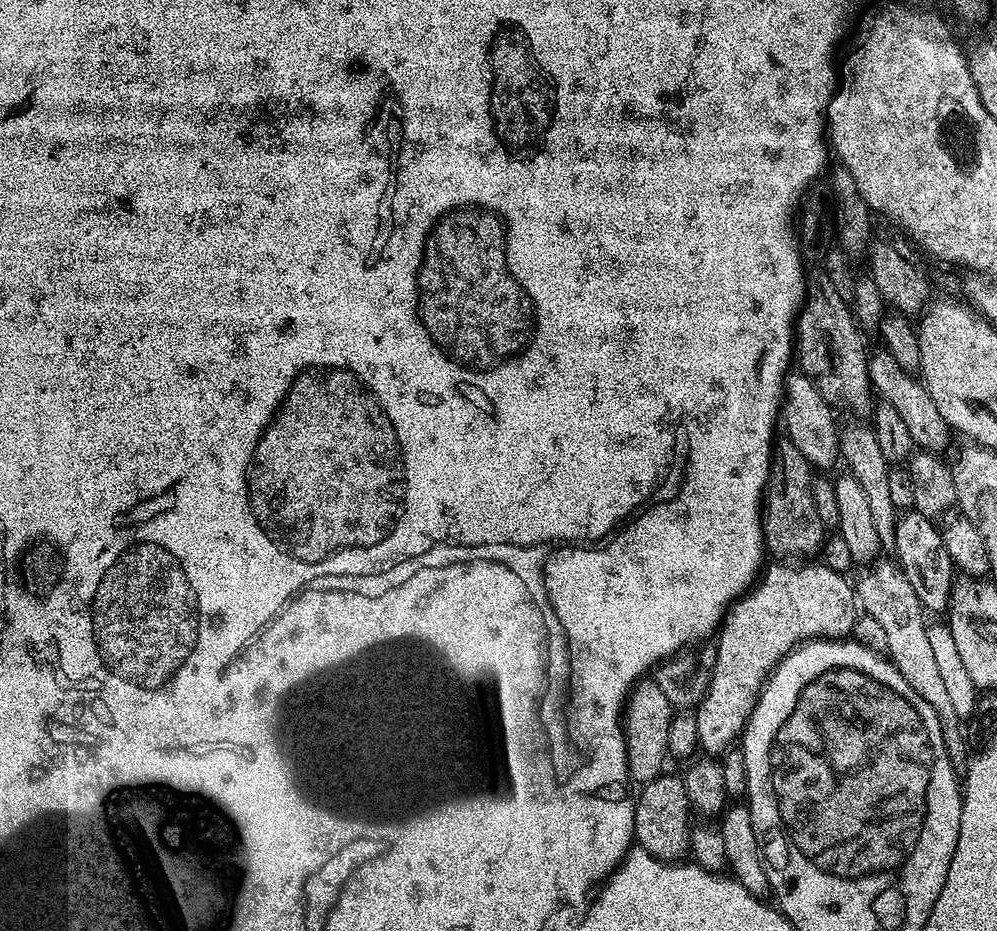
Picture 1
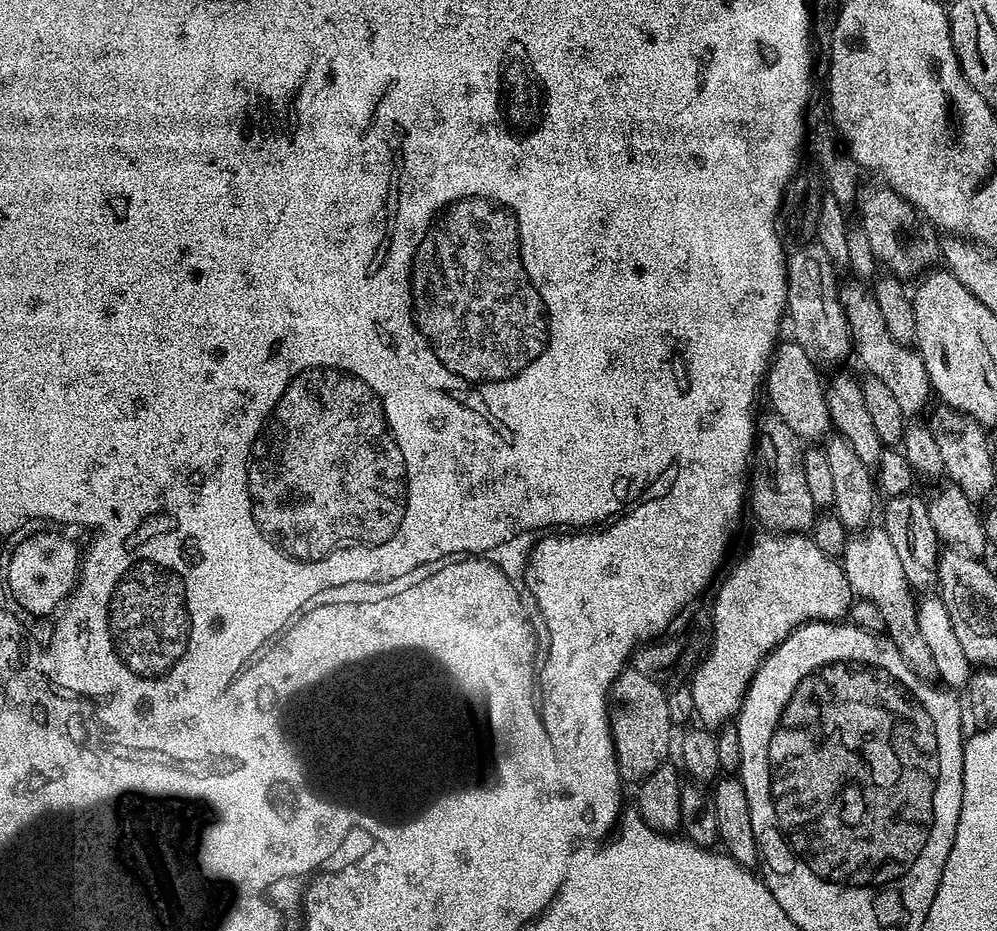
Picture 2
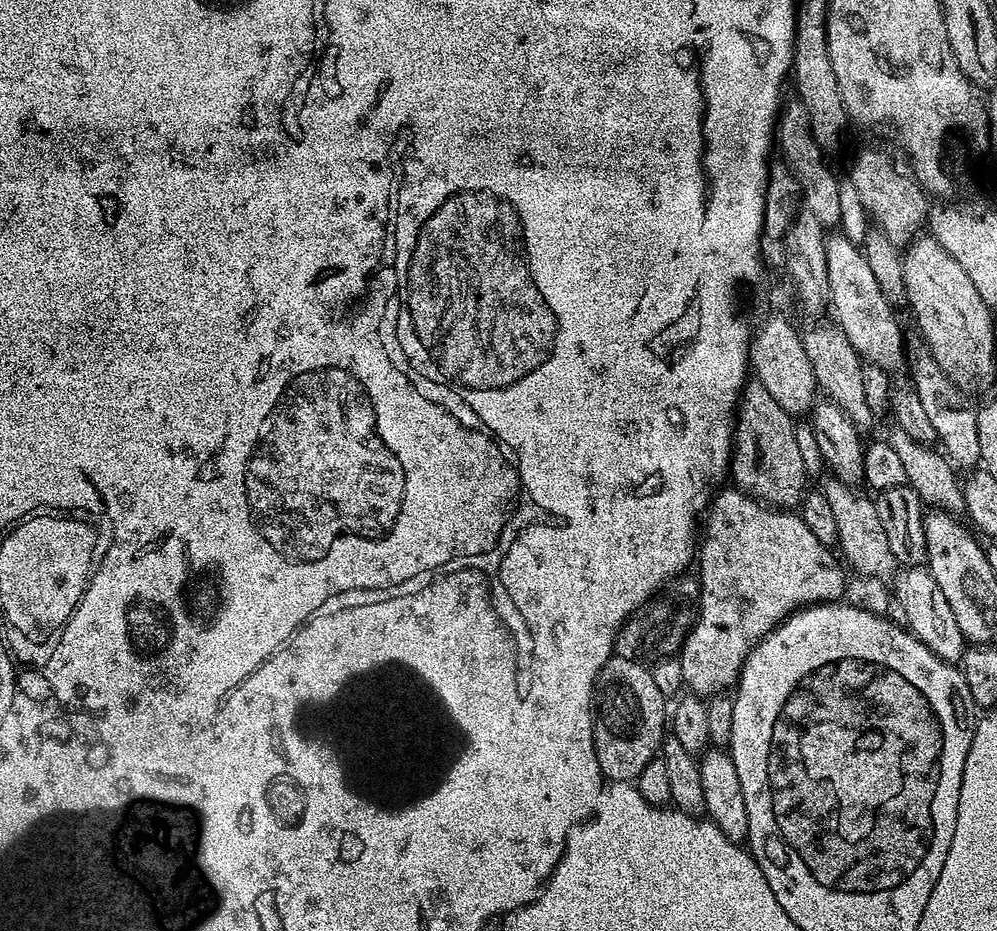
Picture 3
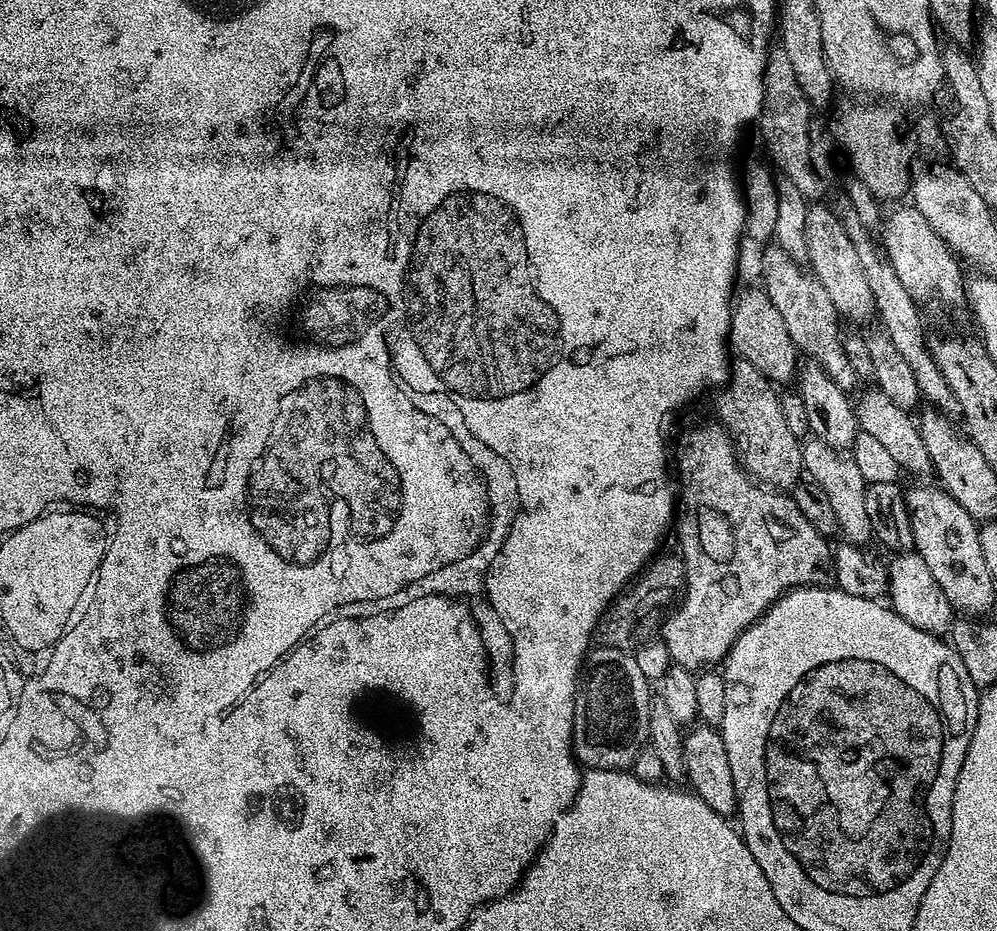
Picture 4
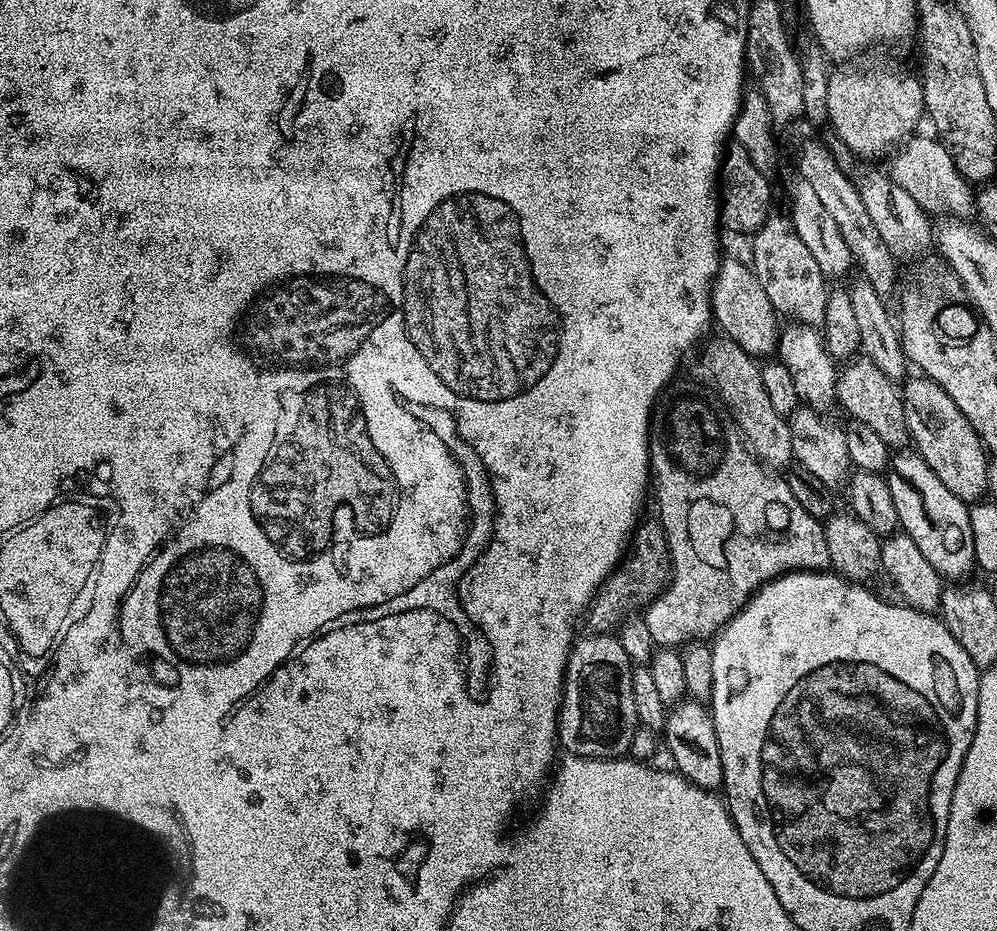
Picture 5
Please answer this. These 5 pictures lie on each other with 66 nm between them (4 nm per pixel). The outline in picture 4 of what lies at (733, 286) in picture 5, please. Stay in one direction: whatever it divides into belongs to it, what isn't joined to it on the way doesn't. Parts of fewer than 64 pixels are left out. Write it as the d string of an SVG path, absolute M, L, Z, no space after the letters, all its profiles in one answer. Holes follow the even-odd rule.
M763 287L748 288L745 292L737 291L731 305L732 326L729 332L730 344L739 359L750 362L757 370L762 370L766 378L777 385L784 386L787 380L797 375L798 349L790 338L790 330L786 330L786 322L782 322L782 314L774 310L774 302L770 302Z

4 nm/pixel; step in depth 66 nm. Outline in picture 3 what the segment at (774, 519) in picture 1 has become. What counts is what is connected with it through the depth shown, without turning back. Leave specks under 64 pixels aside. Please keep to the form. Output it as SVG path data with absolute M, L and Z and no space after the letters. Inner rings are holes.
M755 378L749 379L744 385L744 391L740 397L740 403L734 417L734 443L732 446L732 459L730 461L730 476L735 487L742 492L759 500L761 504L781 510L792 510L799 505L806 495L804 483L809 483L810 477L804 472L801 451L798 450L795 438L794 417L774 398L770 398L770 390L762 386L762 382Z

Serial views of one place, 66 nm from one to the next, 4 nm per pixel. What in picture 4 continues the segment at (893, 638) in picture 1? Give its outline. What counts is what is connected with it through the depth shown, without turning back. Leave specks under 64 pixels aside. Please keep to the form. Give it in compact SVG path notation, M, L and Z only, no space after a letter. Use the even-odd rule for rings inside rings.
M815 438L803 441L804 472L807 479L814 481L830 497L830 503L834 506L834 514L838 518L840 527L839 535L849 544L857 546L867 545L873 539L870 518L866 514L865 489L866 485L858 465L847 451L826 446L826 442Z

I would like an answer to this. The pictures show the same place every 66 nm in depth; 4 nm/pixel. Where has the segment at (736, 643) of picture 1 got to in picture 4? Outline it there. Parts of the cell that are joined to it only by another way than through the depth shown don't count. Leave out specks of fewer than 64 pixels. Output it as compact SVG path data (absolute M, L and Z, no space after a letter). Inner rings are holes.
M719 422L713 424L700 424L697 428L688 428L680 436L680 441L674 448L674 472L680 475L678 488L678 515L674 520L674 536L680 543L678 555L684 561L684 575L686 583L682 593L682 599L665 615L662 621L662 641L669 651L673 664L682 666L689 670L704 670L709 666L716 666L728 655L728 651L734 646L734 642L745 630L748 629L760 615L770 607L776 599L783 596L785 592L799 588L801 586L828 586L834 580L834 552L831 547L824 548L826 537L818 534L806 518L802 518L802 510L793 502L791 495L785 494L780 490L773 490L767 486L761 486L753 481L752 477L744 471L738 463L738 457L734 451L731 436L724 429L724 425Z

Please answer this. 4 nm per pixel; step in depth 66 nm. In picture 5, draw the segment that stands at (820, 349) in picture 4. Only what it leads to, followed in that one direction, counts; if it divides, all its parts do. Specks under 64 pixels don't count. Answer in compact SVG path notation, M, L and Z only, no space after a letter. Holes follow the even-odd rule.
M772 214L751 237L750 242L750 267L758 282L762 282L762 290L766 290L766 298L770 298L777 313L781 317L792 316L788 318L802 324L823 325L830 288L829 285L824 285L827 284L826 277L822 270L818 270L814 254L810 254L810 250L806 250L802 243L802 238L798 238L791 219L787 215Z

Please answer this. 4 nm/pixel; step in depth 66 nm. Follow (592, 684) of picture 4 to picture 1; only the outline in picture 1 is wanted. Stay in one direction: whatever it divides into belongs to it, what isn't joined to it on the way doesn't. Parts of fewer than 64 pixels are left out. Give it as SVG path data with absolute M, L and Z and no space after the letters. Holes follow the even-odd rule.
M645 678L628 693L628 699L622 713L624 741L628 751L628 774L637 785L649 784L665 771L664 759L669 759L668 739L670 722L674 715L672 704L667 701L662 690L655 685L652 678Z

